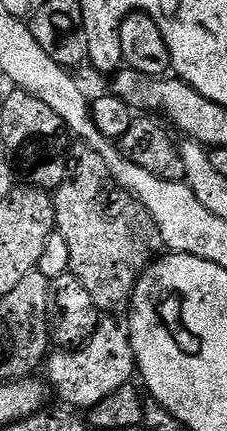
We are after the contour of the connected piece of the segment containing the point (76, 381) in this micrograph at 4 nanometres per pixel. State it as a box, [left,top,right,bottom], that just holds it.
[45,319,137,410]

